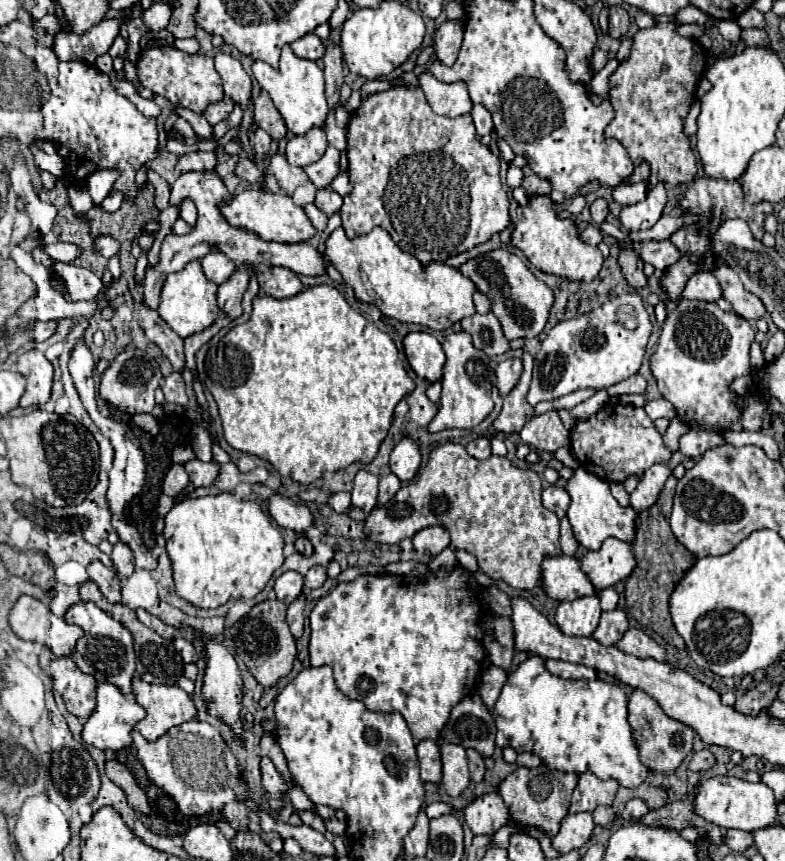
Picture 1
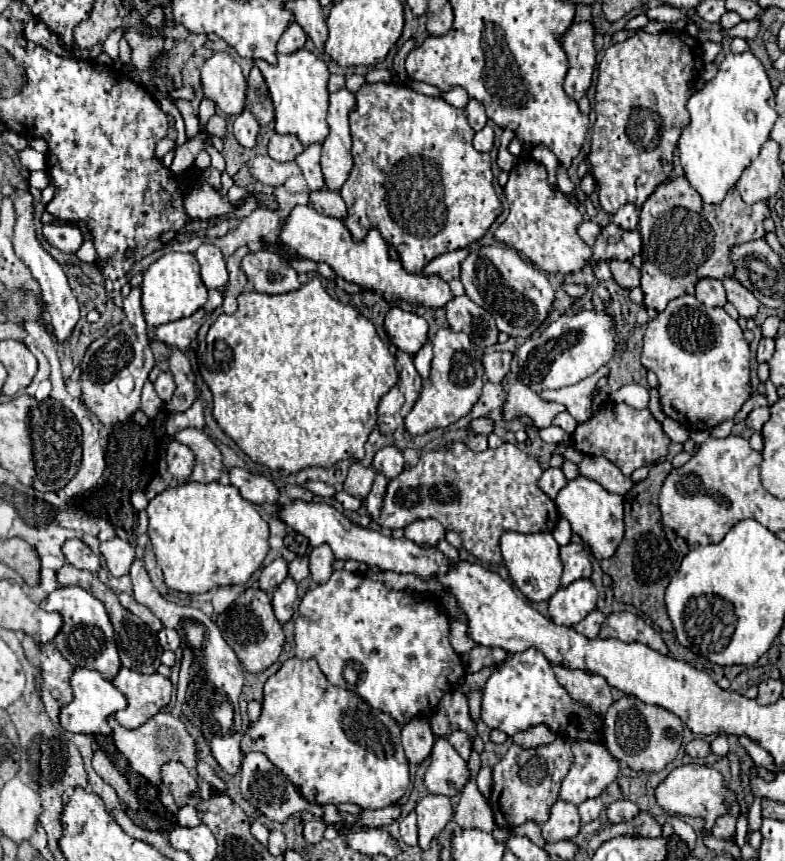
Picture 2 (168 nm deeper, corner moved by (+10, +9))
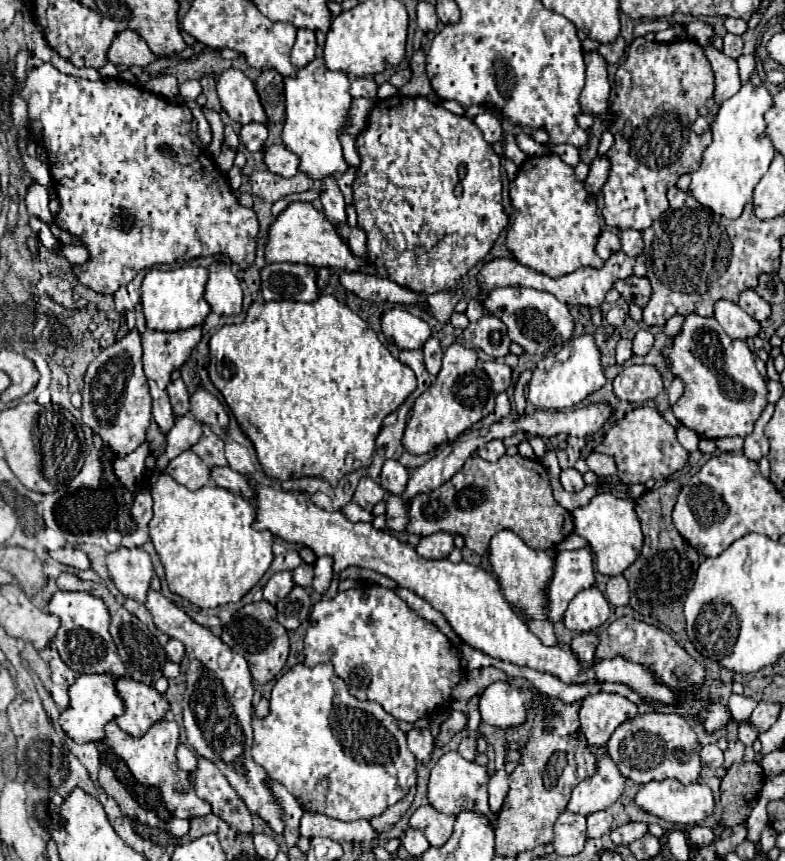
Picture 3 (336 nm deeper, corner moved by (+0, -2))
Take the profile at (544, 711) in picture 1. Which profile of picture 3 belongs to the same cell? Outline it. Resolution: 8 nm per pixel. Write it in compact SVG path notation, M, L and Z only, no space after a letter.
M494 682L480 694L480 718L496 728L510 728L526 720L530 690L520 690L508 682Z

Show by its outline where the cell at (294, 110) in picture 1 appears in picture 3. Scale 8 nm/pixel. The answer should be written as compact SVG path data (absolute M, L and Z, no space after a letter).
M314 58L308 66L300 68L296 78L284 78L286 118L282 140L284 146L300 158L300 172L312 180L344 174L350 166L342 156L340 132L348 126L348 110L352 104L350 80L344 72L334 72L324 66L322 58Z

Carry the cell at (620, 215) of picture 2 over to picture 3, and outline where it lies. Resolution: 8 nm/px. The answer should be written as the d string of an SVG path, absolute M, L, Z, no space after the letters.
M624 230L620 234L620 240L622 240L622 252L626 252L632 258L636 258L644 248L642 234L638 230Z

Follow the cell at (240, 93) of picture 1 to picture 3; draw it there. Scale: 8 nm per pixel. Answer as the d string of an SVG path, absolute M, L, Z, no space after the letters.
M230 68L218 80L218 96L226 114L238 124L260 122L266 124L268 118L256 94L254 82L240 70Z

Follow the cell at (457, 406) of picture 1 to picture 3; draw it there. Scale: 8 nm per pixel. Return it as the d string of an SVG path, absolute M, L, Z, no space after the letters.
M452 344L444 352L442 368L434 384L416 398L404 430L402 444L410 454L428 454L440 444L454 442L460 434L464 434L492 410L494 410L492 384L484 368L480 366L476 352L462 344Z

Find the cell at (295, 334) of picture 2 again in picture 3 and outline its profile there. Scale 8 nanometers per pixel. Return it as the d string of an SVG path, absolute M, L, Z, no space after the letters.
M322 294L316 302L294 302L294 300L282 300L282 302L264 302L264 304L256 304L252 302L252 306L248 308L248 316L242 324L230 324L230 326L222 326L208 342L210 350L216 350L216 362L210 356L210 368L216 364L216 372L218 374L210 374L212 384L222 392L228 408L232 410L232 414L236 416L238 424L242 426L244 434L252 440L256 454L258 454L258 462L262 466L262 470L268 476L274 478L282 478L286 480L288 476L298 476L298 474L306 474L306 476L320 476L324 480L328 480L332 486L338 484L340 476L354 472L358 468L366 468L372 462L372 454L374 454L374 440L380 432L382 420L398 410L398 406L416 390L416 376L412 374L412 368L402 364L400 360L396 360L388 348L378 340L376 332L356 314L352 312L346 304L338 302L334 296L330 294Z

